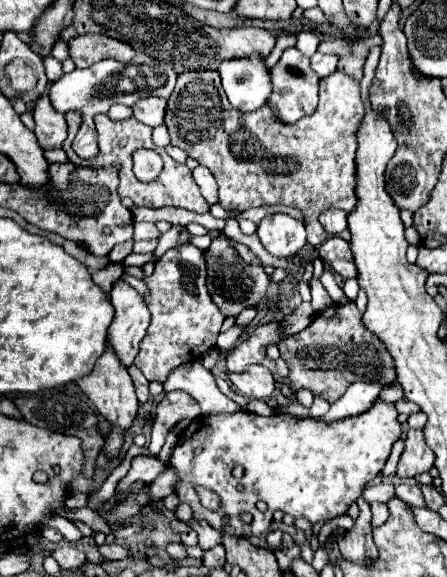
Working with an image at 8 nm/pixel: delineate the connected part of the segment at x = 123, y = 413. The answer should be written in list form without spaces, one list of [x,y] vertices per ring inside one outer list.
[[[107,344],[105,352],[99,356],[95,368],[91,370],[91,374],[83,376],[77,380],[77,386],[89,396],[89,400],[93,400],[93,404],[97,406],[97,410],[113,424],[111,432],[105,436],[105,444],[103,444],[103,450],[107,452],[107,456],[117,456],[119,450],[121,450],[121,444],[123,444],[123,434],[125,430],[133,424],[135,416],[137,416],[137,408],[139,408],[139,402],[137,402],[137,396],[135,396],[135,386],[133,386],[133,380],[127,372],[127,368],[123,368],[123,364],[119,364],[119,356],[115,356],[115,350],[111,350],[111,346]]]

